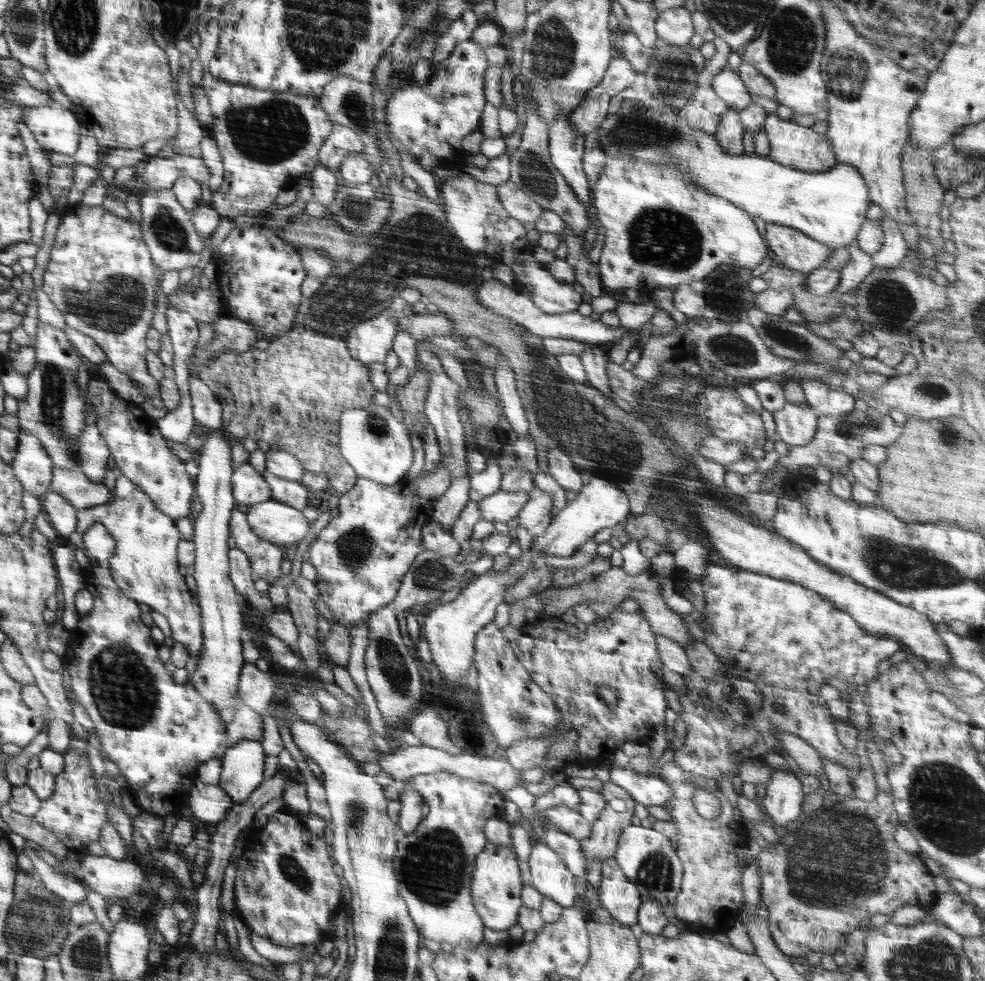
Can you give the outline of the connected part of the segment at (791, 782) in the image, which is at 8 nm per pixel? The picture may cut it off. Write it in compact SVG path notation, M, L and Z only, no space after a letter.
M774 769L774 773L770 776L762 804L766 810L766 816L770 817L772 823L780 830L790 822L797 823L805 798L802 787L792 770Z

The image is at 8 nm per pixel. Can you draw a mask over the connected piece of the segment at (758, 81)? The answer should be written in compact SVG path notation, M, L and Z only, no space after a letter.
M744 60L738 66L737 72L750 93L752 103L762 105L766 109L766 116L777 110L780 103L776 101L776 87L768 77Z

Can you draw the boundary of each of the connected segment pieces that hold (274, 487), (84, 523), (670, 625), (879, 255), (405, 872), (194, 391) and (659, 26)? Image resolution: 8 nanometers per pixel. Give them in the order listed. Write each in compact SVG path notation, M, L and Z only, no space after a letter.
M267 469L262 472L262 476L270 487L272 499L301 511L308 506L311 491L301 481L274 476Z
M121 475L116 479L116 485L114 488L114 502L110 502L110 504L100 504L98 506L92 506L90 508L77 509L76 530L70 536L68 536L68 538L70 542L74 544L75 548L79 550L79 555L82 557L83 561L88 563L89 565L95 565L96 558L94 558L94 556L90 554L85 554L82 538L84 532L86 532L86 530L88 530L90 526L94 526L94 524L102 524L102 526L104 526L104 528L108 530L108 534L110 534L110 536L112 536L112 538L115 540L115 549L113 550L112 556L107 560L106 564L111 571L112 578L119 585L120 590L123 591L125 595L128 595L128 598L135 599L137 603L147 604L152 610L160 612L160 614L164 614L164 616L166 616L167 620L169 621L172 630L171 637L173 638L174 643L186 646L186 651L189 653L189 657L192 657L192 659L197 659L199 663L199 655L201 654L202 645L202 615L197 599L192 597L190 590L188 590L188 587L186 587L186 583L184 582L185 576L180 574L180 572L178 571L179 564L177 560L177 546L181 538L178 529L176 528L176 524L174 520L172 520L167 514L164 514L161 510L158 510L158 507L156 507L154 501L147 495L145 491L140 490L140 487L136 486L136 483L132 482L131 479L126 478L124 475Z
M611 566L606 572L594 578L590 584L568 586L568 588L552 588L552 586L549 586L549 588L543 589L542 592L538 592L536 595L543 599L543 615L550 617L560 617L571 606L587 603L588 607L599 617L607 618L610 616L610 612L619 609L618 606L622 601L634 598L639 603L639 608L644 611L644 617L648 619L650 628L655 635L666 636L683 649L690 647L693 642L692 633L686 627L682 615L672 611L666 605L659 591L658 582L650 569L638 574L638 576L628 576L622 568Z
M885 216L880 223L885 240L880 251L872 255L873 267L896 267L896 265L902 264L907 253L904 236L894 217Z
M436 771L430 774L419 774L418 776L410 778L410 781L405 781L402 786L405 786L405 784L412 786L417 791L417 794L421 795L425 801L425 804L429 805L430 811L422 819L422 821L420 821L420 824L418 824L418 827L416 827L416 831L407 835L404 834L403 838L398 840L396 854L394 859L392 859L396 880L398 880L399 883L398 890L402 895L402 898L404 898L407 904L407 909L409 910L409 915L411 916L416 929L423 940L436 942L436 944L441 942L449 942L454 947L458 946L472 950L476 948L476 945L479 945L483 941L483 931L485 928L480 915L476 912L476 908L471 897L471 880L474 872L475 860L476 856L482 852L484 846L486 846L487 842L489 841L486 838L486 833L483 831L484 824L488 822L488 818L503 818L505 798L500 792L498 792L496 788L494 788L494 786L491 786L490 784L478 783L466 778L461 778L461 776L458 776L457 774L452 774L446 771Z
M189 375L188 382L194 419L211 430L220 429L223 410L214 393L200 377Z
M674 7L659 13L655 22L657 37L672 46L687 48L694 36L691 13L682 7Z

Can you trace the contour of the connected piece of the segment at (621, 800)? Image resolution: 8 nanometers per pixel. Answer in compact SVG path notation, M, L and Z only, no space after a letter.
M602 782L599 793L606 802L604 810L596 822L592 822L592 832L588 838L580 840L584 857L586 857L586 872L592 866L594 859L605 862L614 856L620 833L632 824L636 802L626 790L619 788L612 782Z

